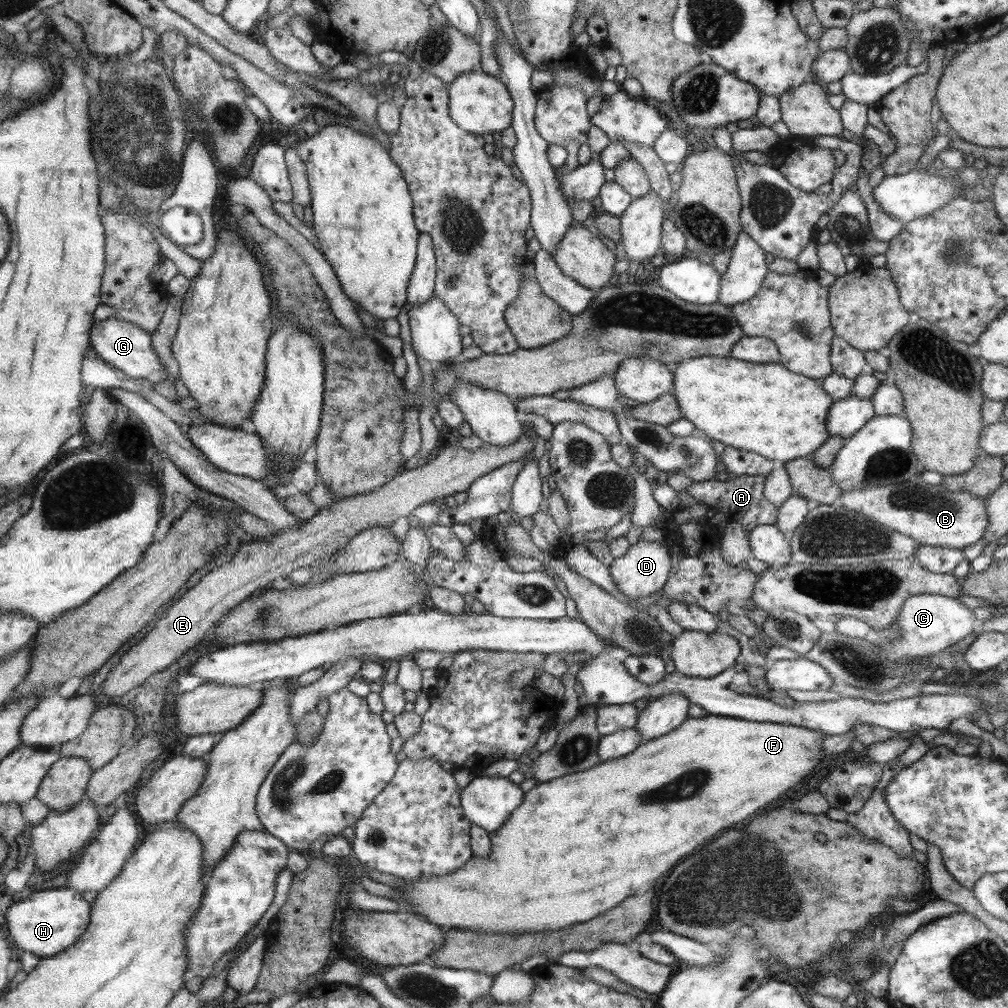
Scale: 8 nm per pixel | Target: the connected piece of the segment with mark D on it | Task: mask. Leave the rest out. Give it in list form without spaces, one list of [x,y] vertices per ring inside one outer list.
[[[637,541],[627,547],[623,556],[613,559],[608,566],[608,573],[611,582],[619,589],[619,592],[625,598],[625,602],[628,602],[662,590],[670,568],[671,558],[668,548],[662,544],[662,541]]]

